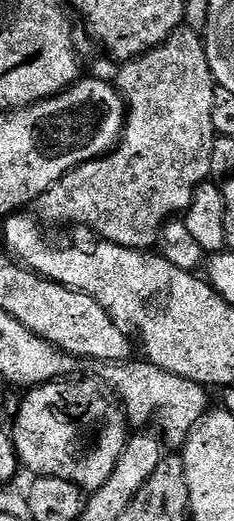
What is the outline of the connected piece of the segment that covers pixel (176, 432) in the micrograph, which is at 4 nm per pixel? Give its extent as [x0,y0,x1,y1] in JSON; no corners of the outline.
[102,361,209,449]

